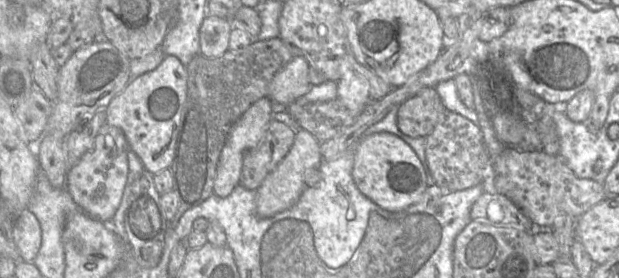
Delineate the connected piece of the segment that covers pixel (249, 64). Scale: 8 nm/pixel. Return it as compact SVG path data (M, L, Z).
M278 37L256 39L240 53L228 50L216 58L196 55L185 65L188 74L186 108L176 125L175 154L169 168L175 181L174 190L179 194L179 206L169 221L170 228L175 228L185 211L213 194L219 158L233 125L251 105L269 95L274 76L295 57L304 57L308 62L308 79L312 85L327 81L308 54Z

